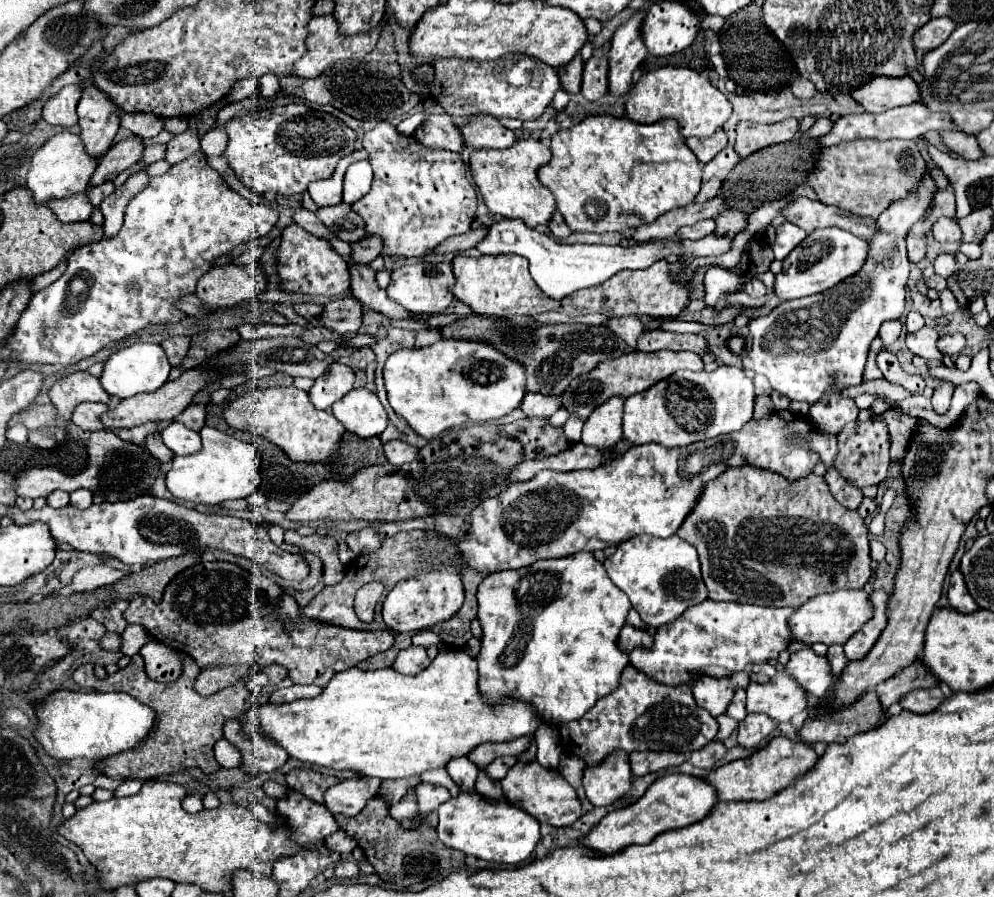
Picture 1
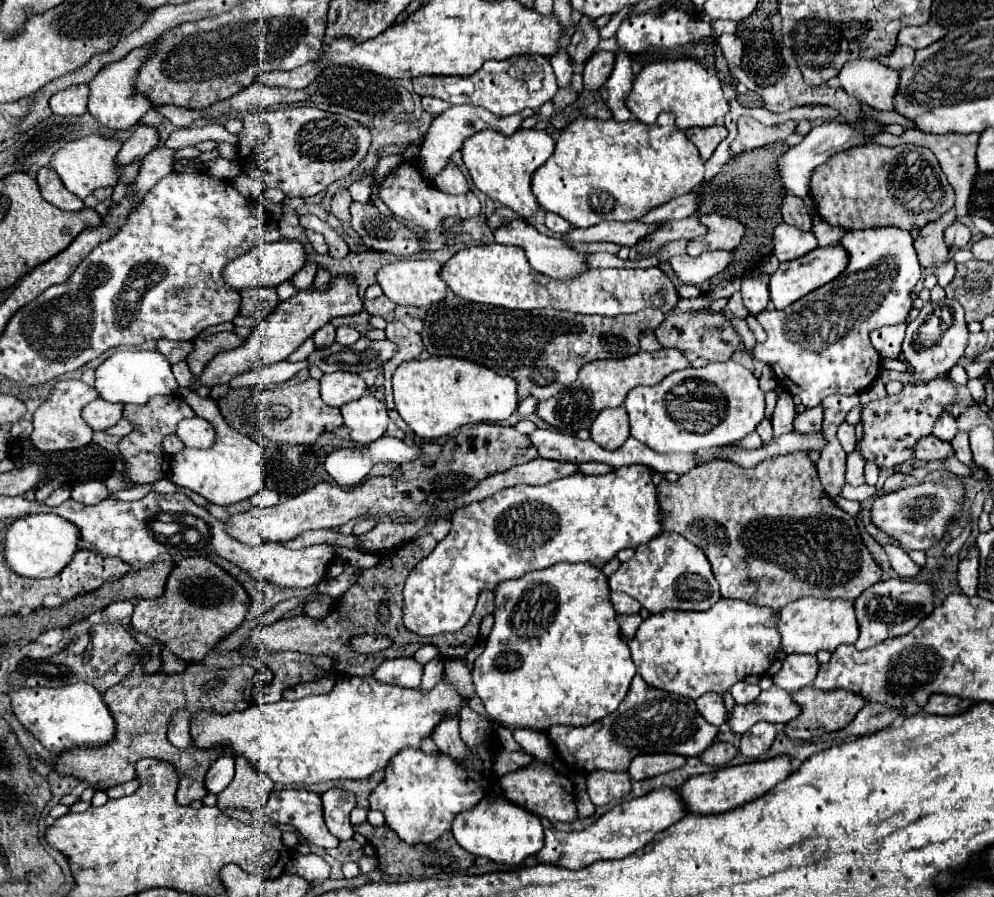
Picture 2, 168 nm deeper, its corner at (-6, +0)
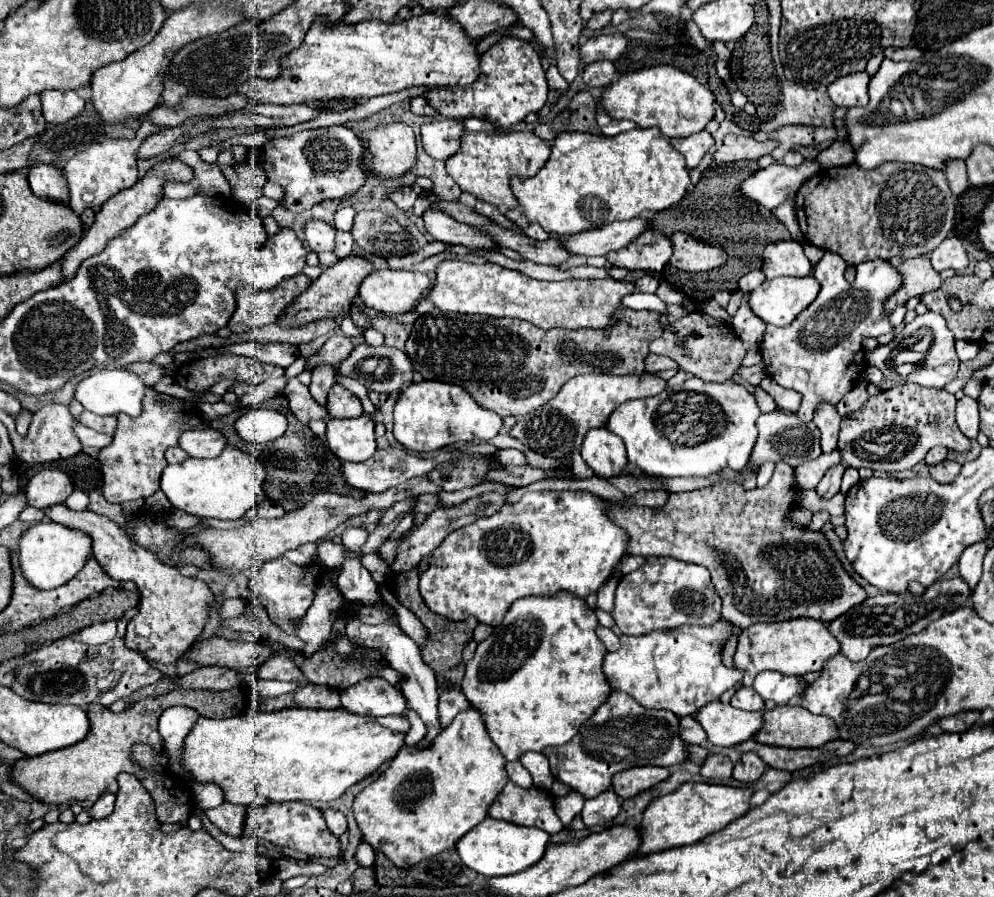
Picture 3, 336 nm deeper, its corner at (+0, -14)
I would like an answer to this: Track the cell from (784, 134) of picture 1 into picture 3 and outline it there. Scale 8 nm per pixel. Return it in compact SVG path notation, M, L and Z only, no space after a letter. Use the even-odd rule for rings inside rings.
M729 134L723 140L723 146L715 152L717 164L729 164L739 160L759 160L765 154L771 154L779 146L777 140L757 140L747 136Z

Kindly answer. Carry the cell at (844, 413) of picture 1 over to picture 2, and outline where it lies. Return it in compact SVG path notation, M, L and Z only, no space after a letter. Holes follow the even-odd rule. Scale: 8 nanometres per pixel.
M841 424L837 430L837 438L845 450L845 454L851 454L855 450L855 428L849 424Z

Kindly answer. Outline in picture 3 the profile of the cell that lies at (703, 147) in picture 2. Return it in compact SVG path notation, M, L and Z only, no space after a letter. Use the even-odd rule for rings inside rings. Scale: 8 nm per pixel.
M699 132L699 134L693 134L693 136L687 136L687 138L673 138L671 140L671 146L681 152L685 156L685 162L687 162L687 168L695 168L701 158L705 156L705 152L715 144L713 136L709 132Z

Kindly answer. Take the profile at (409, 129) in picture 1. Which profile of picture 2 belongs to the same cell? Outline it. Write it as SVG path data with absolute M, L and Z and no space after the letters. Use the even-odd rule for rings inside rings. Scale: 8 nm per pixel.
M373 174L365 176L359 182L353 182L349 186L349 194L355 202L369 202L369 194L371 194L371 184L373 184Z

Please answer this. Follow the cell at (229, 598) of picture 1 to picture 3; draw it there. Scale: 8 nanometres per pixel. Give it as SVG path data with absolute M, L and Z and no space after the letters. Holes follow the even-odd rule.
M55 504L45 512L53 522L81 530L93 540L93 556L107 576L121 582L133 580L137 584L141 602L137 616L127 624L127 648L161 664L177 664L201 636L211 608L215 606L215 596L209 586L199 578L183 576L175 566L161 562L153 552L139 548L137 544L127 540L127 534L117 524L107 520L107 516L95 514L91 510L75 512L65 508L65 504Z

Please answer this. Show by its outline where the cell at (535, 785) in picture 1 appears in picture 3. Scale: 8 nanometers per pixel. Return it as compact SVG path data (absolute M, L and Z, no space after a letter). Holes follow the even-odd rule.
M507 782L503 792L491 804L489 816L519 826L537 826L547 834L557 834L563 830L563 824L555 814L553 796L537 786L519 788L517 784Z

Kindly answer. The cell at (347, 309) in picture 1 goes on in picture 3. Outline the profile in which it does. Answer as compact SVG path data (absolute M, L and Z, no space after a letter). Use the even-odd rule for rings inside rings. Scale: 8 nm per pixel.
M319 364L319 366L315 366L315 368L311 370L311 374L313 374L313 382L311 382L309 390L311 390L313 398L315 398L321 406L325 406L327 392L329 392L329 388L335 384L335 368L331 368L329 364Z

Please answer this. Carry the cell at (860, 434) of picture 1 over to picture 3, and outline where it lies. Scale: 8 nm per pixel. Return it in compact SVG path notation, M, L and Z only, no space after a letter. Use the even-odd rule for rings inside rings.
M899 384L843 418L839 430L839 448L851 468L871 468L875 472L903 472L923 462L933 446L945 446L957 452L969 450L969 438L955 424L957 398L947 390L925 388L919 384Z

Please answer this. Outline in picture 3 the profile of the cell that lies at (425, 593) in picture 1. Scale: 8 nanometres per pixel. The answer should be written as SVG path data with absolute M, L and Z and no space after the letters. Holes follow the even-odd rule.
M565 490L565 492L527 492L523 494L523 498L517 504L507 504L503 506L497 514L489 516L489 518L479 518L473 524L459 528L455 532L451 532L451 536L447 536L447 540L443 540L443 544L439 548L435 548L433 558L431 558L431 566L421 574L419 578L419 592L421 598L425 602L425 606L439 614L445 616L451 622L461 622L469 616L475 616L479 622L489 624L489 626L499 626L507 608L523 596L543 596L543 594L555 594L559 590L569 590L575 592L581 598L587 598L591 592L597 592L613 574L615 564L619 564L619 560L627 554L627 536L623 536L623 528L615 528L615 524L611 524L611 520L607 520L607 512L603 512L603 498L593 494L593 492L573 492L573 490Z

